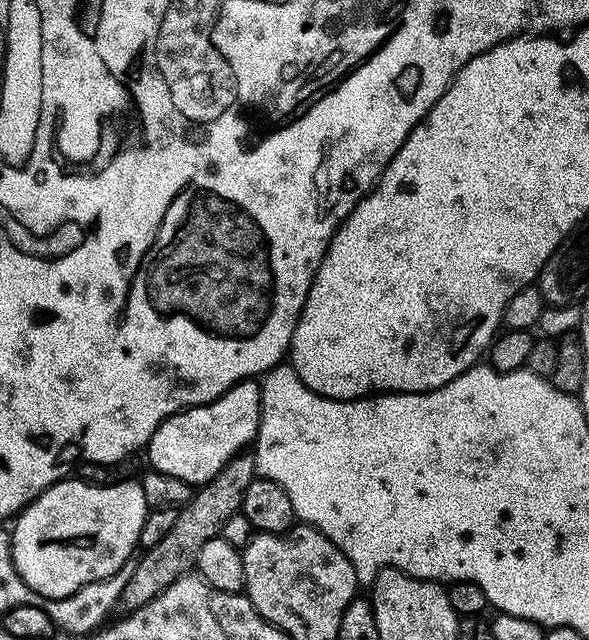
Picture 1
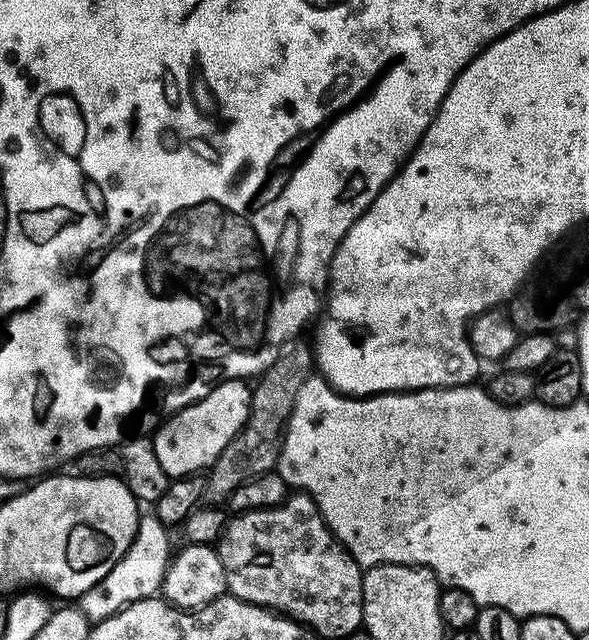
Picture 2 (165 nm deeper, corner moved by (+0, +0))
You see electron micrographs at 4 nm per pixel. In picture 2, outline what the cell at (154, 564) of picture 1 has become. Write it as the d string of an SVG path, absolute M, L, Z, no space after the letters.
M293 338L280 349L278 358L267 370L260 373L252 388L252 401L248 421L226 442L226 450L218 454L218 458L207 469L204 482L204 496L213 505L220 506L232 495L233 490L242 486L250 478L258 478L258 474L273 471L280 463L280 446L284 443L284 429L288 427L288 419L294 410L294 402L298 402L298 390L308 381L314 372L314 348L304 338Z

